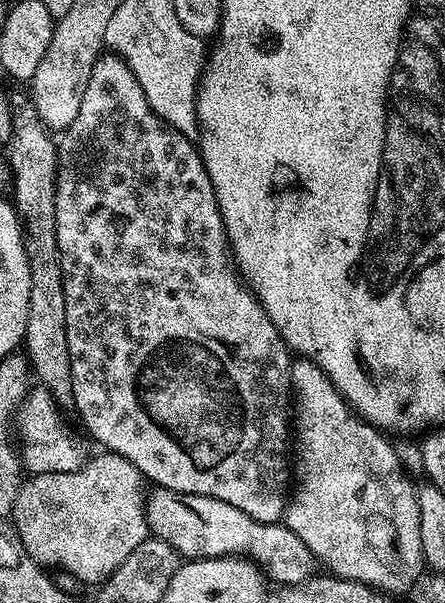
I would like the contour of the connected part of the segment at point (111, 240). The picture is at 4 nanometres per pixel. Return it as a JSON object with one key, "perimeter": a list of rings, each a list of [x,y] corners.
{"perimeter":[[[97,44],[95,50],[91,50],[91,58],[87,60],[87,70],[83,70],[83,86],[79,86],[79,98],[75,106],[75,114],[71,114],[71,122],[56,137],[53,148],[48,149],[49,170],[46,180],[46,195],[48,199],[48,226],[49,226],[49,249],[51,256],[56,262],[59,271],[59,284],[62,287],[62,307],[64,308],[64,342],[68,357],[68,376],[71,385],[71,406],[75,410],[73,420],[75,424],[85,431],[84,439],[90,444],[98,444],[102,453],[119,458],[119,462],[124,464],[130,473],[133,472],[146,484],[155,484],[164,492],[190,492],[191,494],[203,494],[223,506],[227,510],[235,510],[241,518],[247,518],[255,526],[267,526],[277,528],[281,523],[281,514],[285,509],[287,499],[287,476],[283,471],[283,457],[287,452],[287,404],[283,397],[286,395],[285,374],[286,365],[283,366],[282,357],[277,355],[273,349],[273,343],[266,336],[265,329],[261,326],[257,316],[240,299],[238,301],[231,293],[225,289],[225,284],[221,281],[221,272],[217,269],[217,264],[213,261],[214,245],[211,243],[211,217],[206,203],[204,186],[201,184],[200,174],[197,173],[195,162],[193,161],[193,149],[189,147],[186,137],[180,129],[167,123],[161,116],[156,116],[151,109],[145,107],[145,99],[139,90],[139,86],[133,77],[133,71],[125,61],[125,57],[120,51],[109,44]]]}

